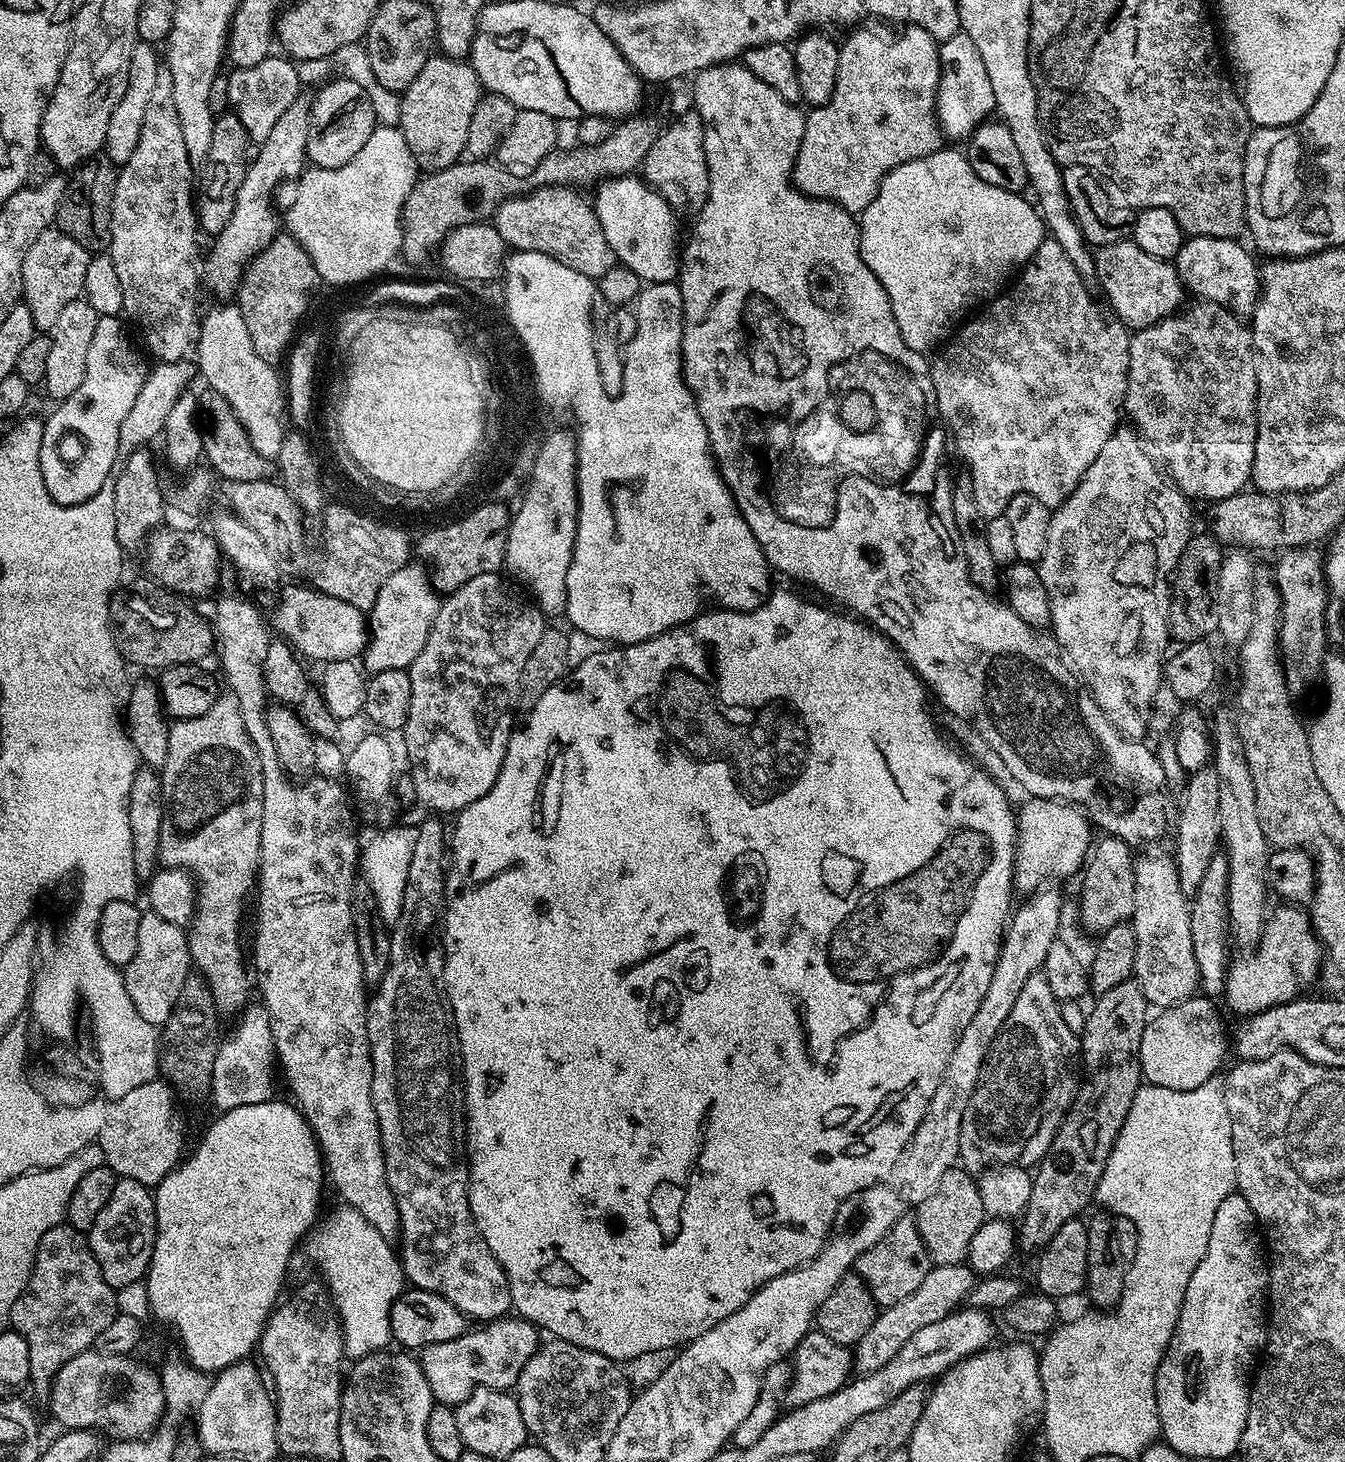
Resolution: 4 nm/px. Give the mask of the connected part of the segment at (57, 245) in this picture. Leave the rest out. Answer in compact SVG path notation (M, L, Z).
M58 226L42 230L42 234L34 238L22 262L22 303L30 310L30 318L37 329L50 330L54 322L58 322L58 314L62 314L66 302L81 299L86 268L90 266L92 257L93 253L86 246L74 242L74 238Z

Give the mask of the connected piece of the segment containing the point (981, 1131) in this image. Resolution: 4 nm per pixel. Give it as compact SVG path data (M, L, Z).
M1044 971L1030 974L1010 1009L1010 1018L1006 1018L998 1038L994 1038L990 1046L978 1086L974 1086L966 1114L962 1114L959 1163L967 1171L980 1174L994 1164L1036 1166L1051 1149L1055 1134L1082 1083L1080 1037L1075 1031L1072 1033L1060 1008L1061 1001L1057 1000L1054 990L1050 990Z

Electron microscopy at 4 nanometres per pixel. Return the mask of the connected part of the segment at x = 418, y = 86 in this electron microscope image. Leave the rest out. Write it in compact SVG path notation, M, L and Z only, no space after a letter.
M434 54L422 66L418 78L400 96L401 134L410 146L417 165L425 173L441 172L457 163L466 152L466 133L470 131L470 117L474 106L480 101L482 85L471 63Z

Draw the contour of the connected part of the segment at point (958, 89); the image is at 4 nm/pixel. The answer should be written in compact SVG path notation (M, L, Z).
M963 34L951 36L939 45L940 50L940 85L936 91L936 121L940 130L949 141L960 140L971 136L972 132L996 112L994 89L990 87L990 77L986 74L986 65L982 62L982 54L978 54L978 46L970 42Z

